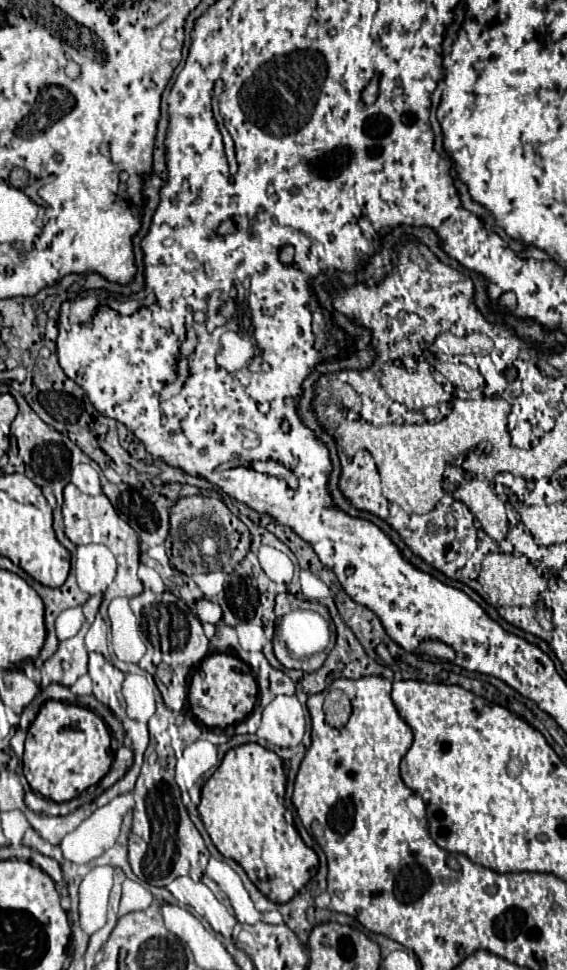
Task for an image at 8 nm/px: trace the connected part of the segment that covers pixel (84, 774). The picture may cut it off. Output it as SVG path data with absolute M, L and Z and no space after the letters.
M50 701L42 705L42 711L28 729L26 749L24 749L24 777L30 787L42 797L64 803L78 797L110 771L112 751L110 751L110 731L106 723L90 709Z

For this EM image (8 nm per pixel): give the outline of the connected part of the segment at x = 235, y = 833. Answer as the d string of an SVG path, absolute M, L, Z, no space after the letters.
M256 743L240 745L236 749L230 749L220 767L214 771L214 775L204 783L201 790L200 817L212 843L216 849L228 857L234 859L248 875L248 879L274 903L288 903L316 873L318 869L318 855L304 845L302 837L298 835L296 827L286 823L284 819L284 789L270 789L270 781L264 787L262 779L258 777L258 763L256 763Z

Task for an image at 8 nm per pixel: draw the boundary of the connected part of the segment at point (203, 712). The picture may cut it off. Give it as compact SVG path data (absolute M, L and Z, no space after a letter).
M212 653L208 655L190 681L188 703L192 715L210 729L226 729L228 725L236 725L244 721L256 705L258 685L252 675L252 669L230 653Z

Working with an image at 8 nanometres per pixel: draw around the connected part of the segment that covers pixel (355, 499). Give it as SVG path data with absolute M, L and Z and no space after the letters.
M361 449L352 458L342 454L339 457L341 463L339 488L352 505L358 510L365 510L382 517L395 531L406 531L406 515L402 515L402 511L398 511L399 506L390 503L382 494L379 471L371 453Z

